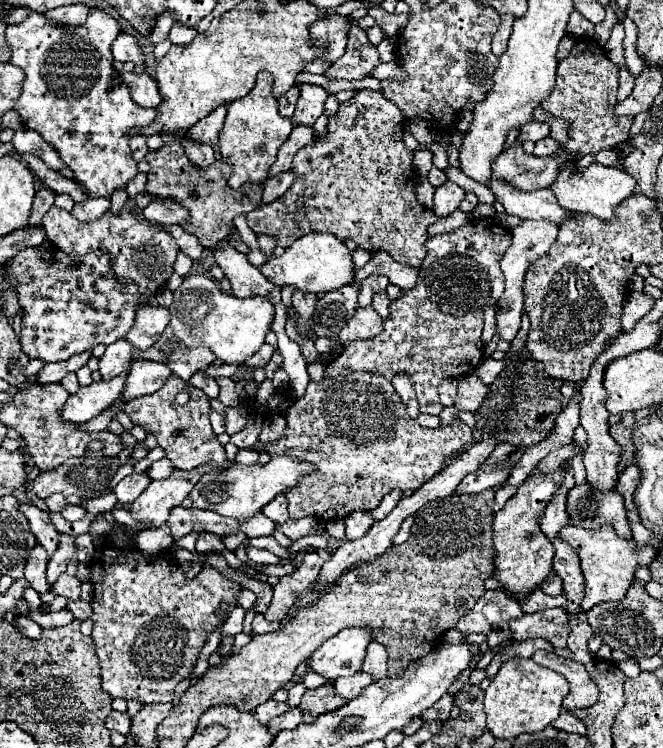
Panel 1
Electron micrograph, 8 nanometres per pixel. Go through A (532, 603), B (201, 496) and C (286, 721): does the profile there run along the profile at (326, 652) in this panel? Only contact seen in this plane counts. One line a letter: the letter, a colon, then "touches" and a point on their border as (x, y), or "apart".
A: apart
B: apart
C: apart

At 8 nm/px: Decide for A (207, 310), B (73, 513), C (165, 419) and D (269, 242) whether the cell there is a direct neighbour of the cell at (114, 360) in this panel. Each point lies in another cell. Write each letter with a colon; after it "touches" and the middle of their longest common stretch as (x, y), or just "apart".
A: apart
B: apart
C: apart
D: apart

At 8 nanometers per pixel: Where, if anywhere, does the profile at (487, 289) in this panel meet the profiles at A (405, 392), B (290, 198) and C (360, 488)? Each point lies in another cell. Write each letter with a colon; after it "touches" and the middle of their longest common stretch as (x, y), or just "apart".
A: touches (413, 385)
B: touches (425, 252)
C: touches (356, 371)

